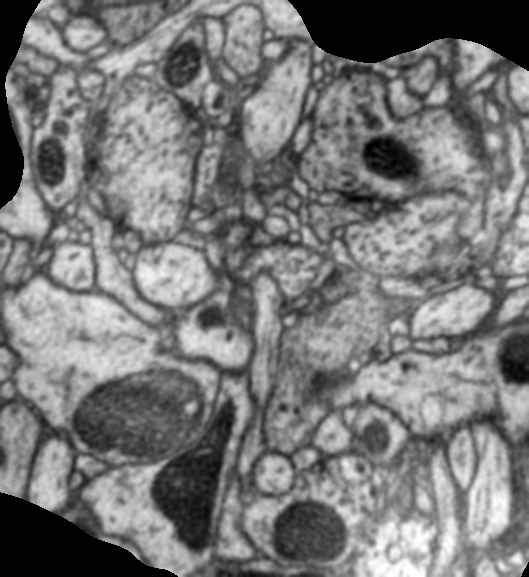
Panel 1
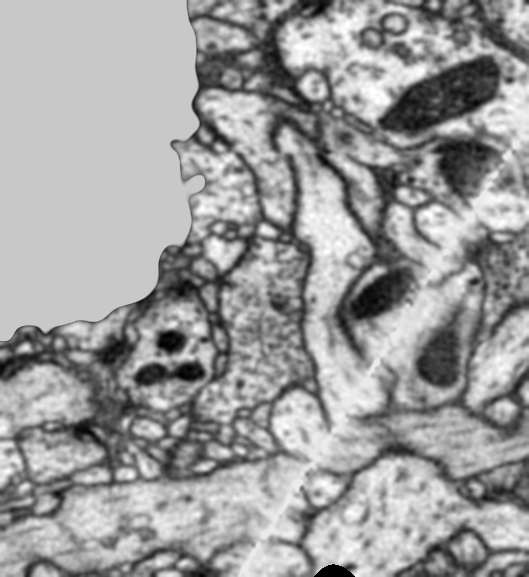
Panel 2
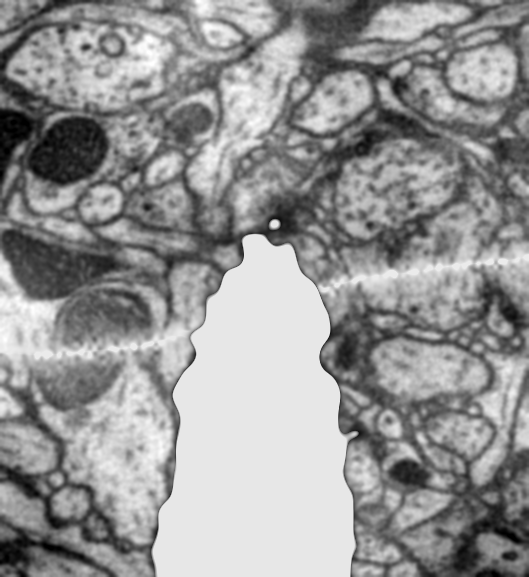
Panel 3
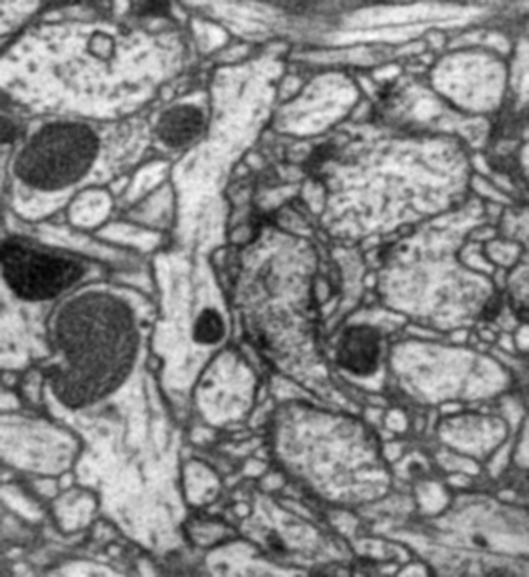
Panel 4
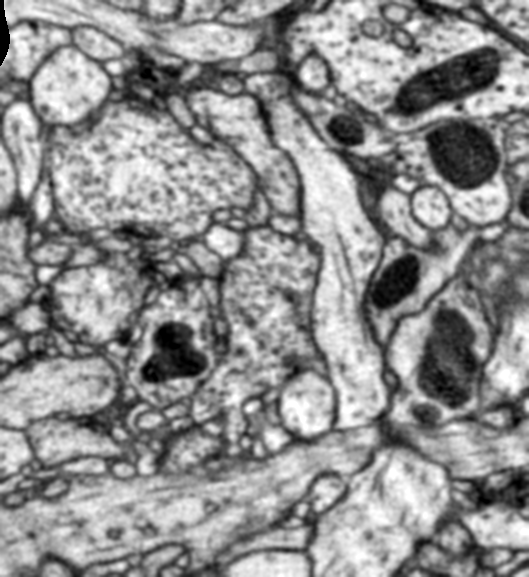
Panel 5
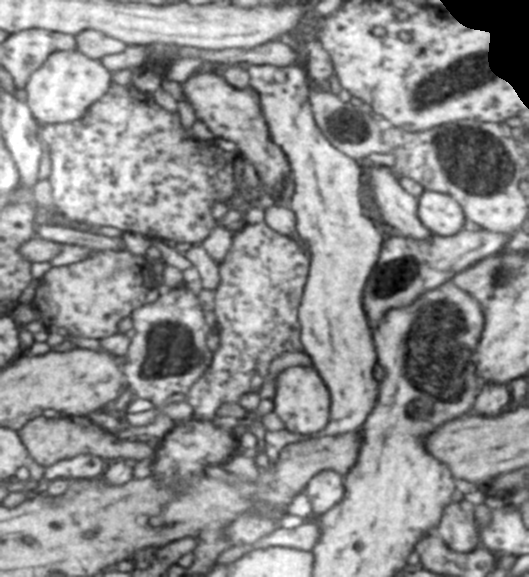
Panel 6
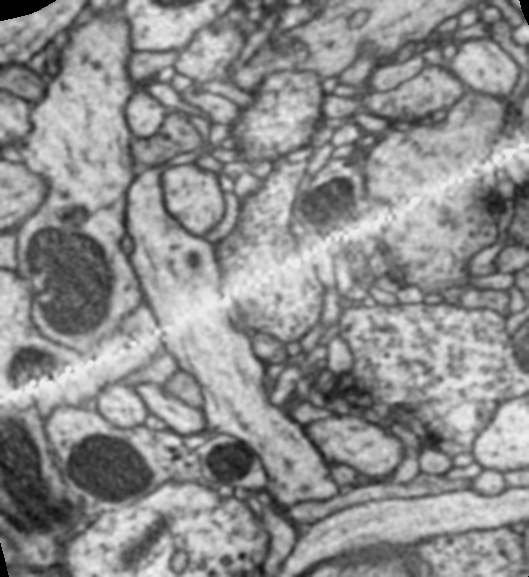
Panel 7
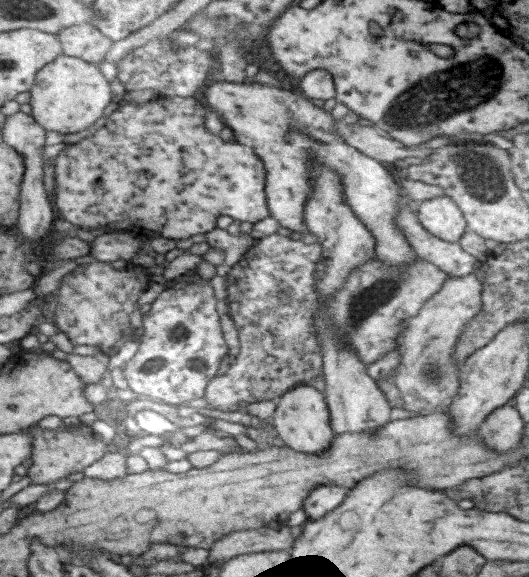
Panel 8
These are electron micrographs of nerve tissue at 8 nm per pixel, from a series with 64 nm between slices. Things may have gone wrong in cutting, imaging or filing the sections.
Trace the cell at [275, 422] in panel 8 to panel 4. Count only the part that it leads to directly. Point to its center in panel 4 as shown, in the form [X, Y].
[225, 393]

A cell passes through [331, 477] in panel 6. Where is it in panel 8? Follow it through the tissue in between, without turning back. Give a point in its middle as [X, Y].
[322, 500]

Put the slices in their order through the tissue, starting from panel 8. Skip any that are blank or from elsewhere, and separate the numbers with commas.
8, 2, 5, 6, 7, 4, 3, 1

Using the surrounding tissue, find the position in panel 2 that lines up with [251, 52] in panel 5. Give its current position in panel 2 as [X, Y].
[253, 49]

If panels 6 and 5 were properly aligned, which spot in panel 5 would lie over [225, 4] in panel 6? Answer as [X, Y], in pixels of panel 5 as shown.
[219, 19]

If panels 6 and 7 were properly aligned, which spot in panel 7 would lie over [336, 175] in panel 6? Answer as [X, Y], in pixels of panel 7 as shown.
[228, 410]

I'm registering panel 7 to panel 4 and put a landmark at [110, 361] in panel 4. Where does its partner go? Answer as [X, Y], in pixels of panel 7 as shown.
[86, 263]

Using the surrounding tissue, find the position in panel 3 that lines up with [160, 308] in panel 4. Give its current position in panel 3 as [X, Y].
[171, 308]

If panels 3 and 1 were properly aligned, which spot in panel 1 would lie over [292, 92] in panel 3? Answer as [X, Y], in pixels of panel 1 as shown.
[433, 353]

